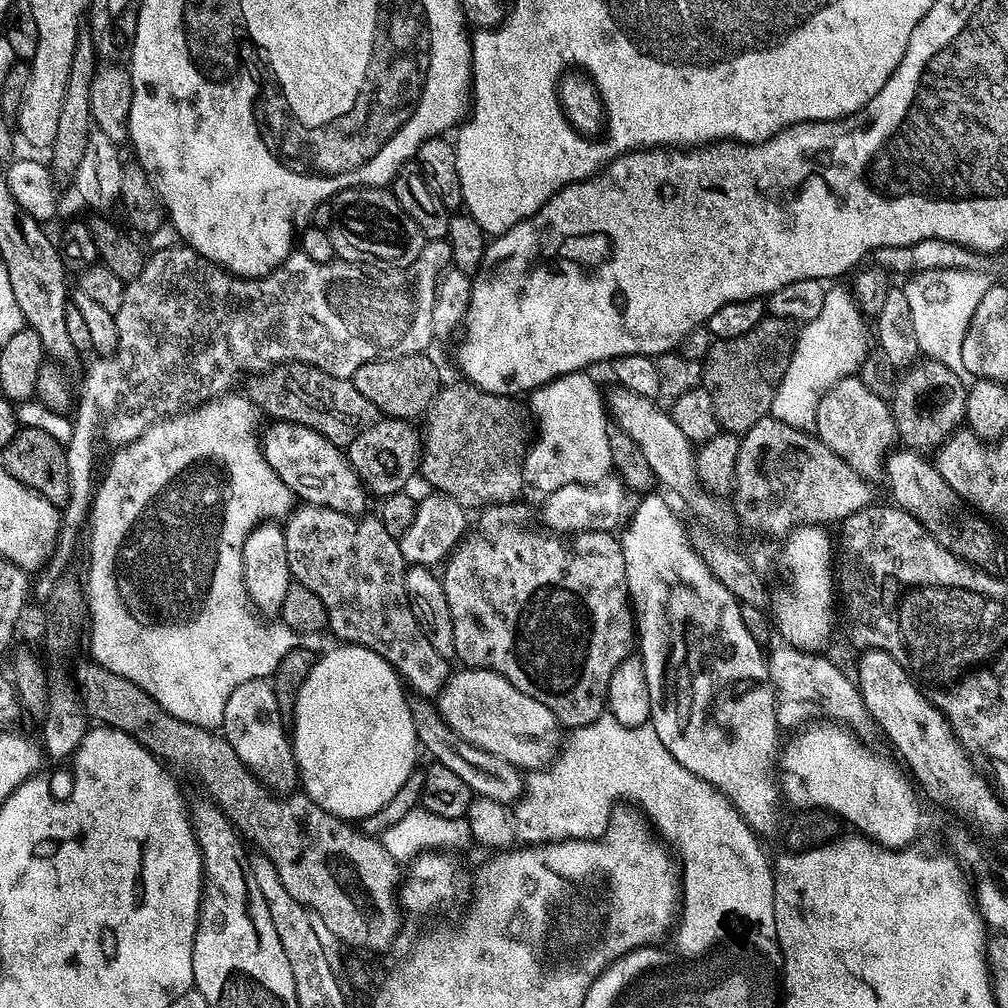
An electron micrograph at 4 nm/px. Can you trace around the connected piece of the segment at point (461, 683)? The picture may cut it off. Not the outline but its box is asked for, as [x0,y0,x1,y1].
[438,667,562,770]

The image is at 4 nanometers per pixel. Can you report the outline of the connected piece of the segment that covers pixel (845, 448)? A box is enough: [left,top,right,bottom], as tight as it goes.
[814,375,898,478]

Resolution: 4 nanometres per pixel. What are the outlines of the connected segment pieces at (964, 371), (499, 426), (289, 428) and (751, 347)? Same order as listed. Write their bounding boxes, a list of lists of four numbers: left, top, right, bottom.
[[903,268,990,388],[418,382,526,510],[260,421,366,515],[702,315,794,434]]

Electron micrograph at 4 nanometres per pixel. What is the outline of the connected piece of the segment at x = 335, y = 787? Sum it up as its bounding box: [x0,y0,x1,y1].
[294,644,418,822]

